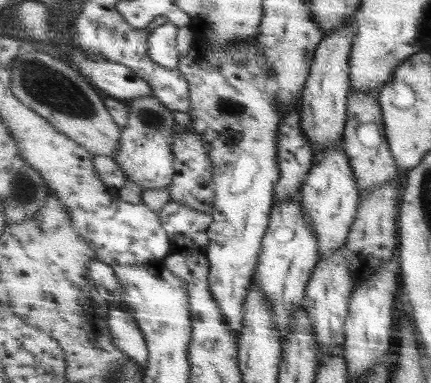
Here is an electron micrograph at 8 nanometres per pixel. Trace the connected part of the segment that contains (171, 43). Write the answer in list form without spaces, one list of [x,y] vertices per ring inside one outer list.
[[[169,22],[158,27],[150,37],[148,54],[153,61],[169,69],[178,69],[182,58],[179,54],[179,43],[177,43],[179,28],[175,23]]]

